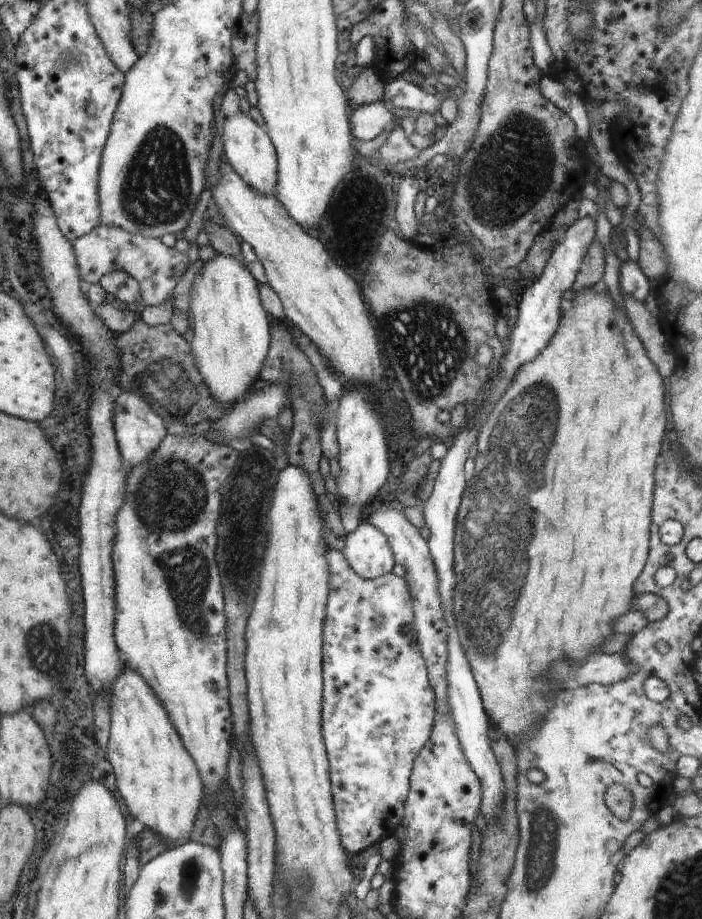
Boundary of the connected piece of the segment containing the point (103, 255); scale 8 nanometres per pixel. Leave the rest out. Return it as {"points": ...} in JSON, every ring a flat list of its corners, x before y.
{"points":[[101,224,89,235,77,239,74,249,80,276,88,286,99,283,111,271,123,271,132,276,140,290,140,297,134,302,137,306,159,306,173,300,174,288,189,266,189,254,168,248,158,238,130,233,108,224]]}

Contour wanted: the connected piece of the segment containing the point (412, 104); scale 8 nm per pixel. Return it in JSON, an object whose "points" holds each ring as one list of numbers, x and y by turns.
{"points":[[401,78,389,85,383,101,393,111,412,111,417,115,437,114,441,110,441,99,438,95,427,94,418,85,406,83]]}

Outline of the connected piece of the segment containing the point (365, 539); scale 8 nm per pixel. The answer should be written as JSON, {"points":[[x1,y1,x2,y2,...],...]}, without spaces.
{"points":[[365,520,347,534,343,554,348,565,364,579,379,578,395,566,386,536]]}

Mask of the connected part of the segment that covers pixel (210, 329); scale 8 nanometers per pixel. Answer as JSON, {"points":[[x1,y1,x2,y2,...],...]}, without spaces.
{"points":[[220,253,204,263,192,284,189,309,194,318,192,354,204,383,222,402,236,400,256,382,269,352,271,322,262,307,259,286,246,266]]}

